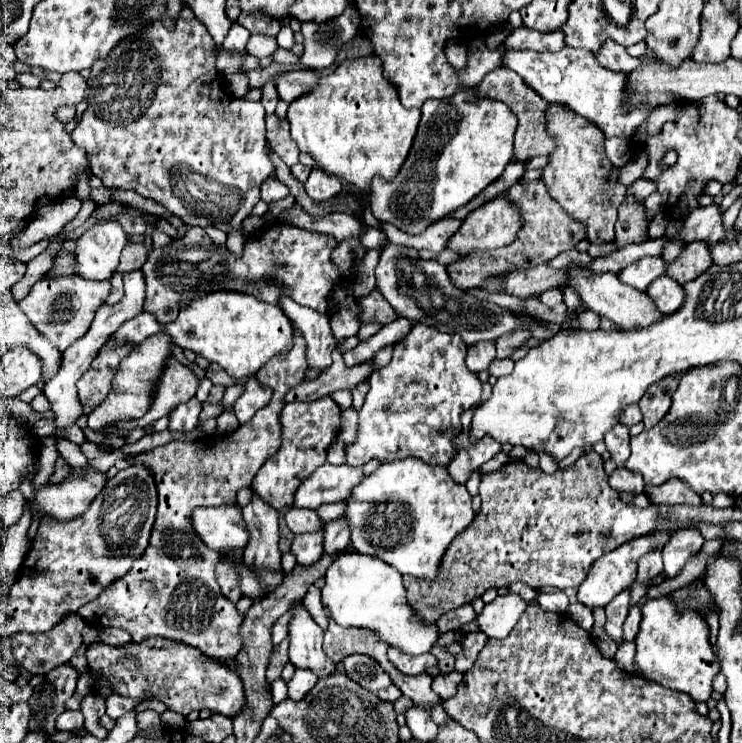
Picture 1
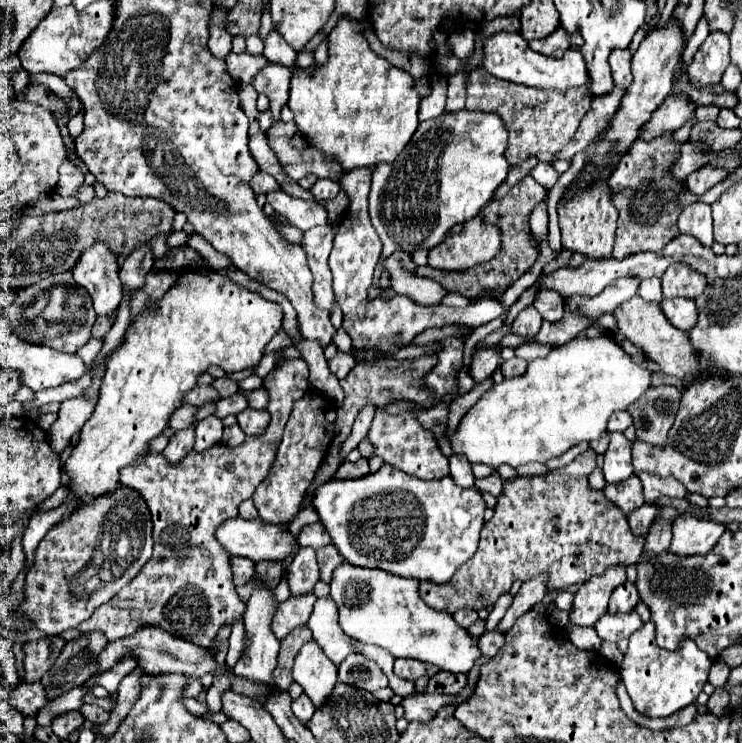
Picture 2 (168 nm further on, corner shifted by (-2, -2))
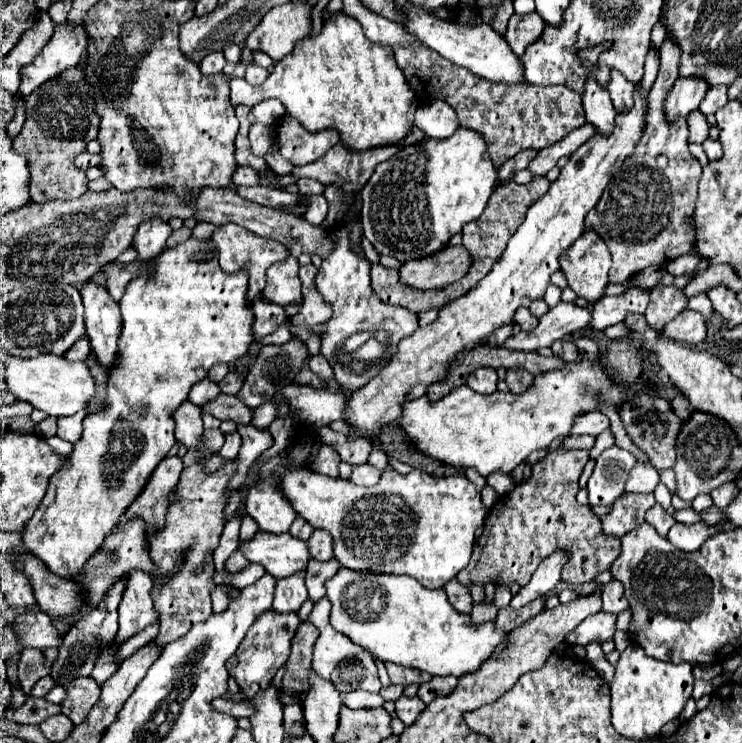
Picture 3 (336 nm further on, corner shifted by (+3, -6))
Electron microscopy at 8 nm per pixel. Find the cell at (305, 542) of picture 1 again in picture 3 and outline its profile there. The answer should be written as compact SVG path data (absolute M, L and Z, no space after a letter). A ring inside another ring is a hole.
M297 572L295 576L277 580L275 586L275 600L273 600L273 612L297 612L301 604L307 600L307 588L305 588L305 572Z

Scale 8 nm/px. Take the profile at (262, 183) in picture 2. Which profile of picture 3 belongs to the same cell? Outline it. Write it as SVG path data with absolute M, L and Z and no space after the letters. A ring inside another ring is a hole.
M237 166L237 170L233 172L233 184L241 184L241 186L257 186L257 184L259 184L259 172L255 172L255 168Z

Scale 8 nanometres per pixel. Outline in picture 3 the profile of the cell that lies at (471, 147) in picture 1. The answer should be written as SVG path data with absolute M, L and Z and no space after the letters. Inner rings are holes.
M457 128L457 132L447 140L425 138L419 144L405 146L391 160L377 164L373 176L361 190L363 234L379 254L397 258L401 262L431 256L439 252L439 248L445 248L451 236L461 232L467 222L477 220L483 214L485 204L495 188L495 178L497 172L491 164L485 140L473 130Z

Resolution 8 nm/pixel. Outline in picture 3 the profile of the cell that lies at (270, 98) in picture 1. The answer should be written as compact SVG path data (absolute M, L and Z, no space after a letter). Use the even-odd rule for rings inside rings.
M251 124L251 130L249 130L249 140L251 140L251 152L259 158L265 158L267 150L271 148L273 144L273 138L271 138L271 130L263 124Z

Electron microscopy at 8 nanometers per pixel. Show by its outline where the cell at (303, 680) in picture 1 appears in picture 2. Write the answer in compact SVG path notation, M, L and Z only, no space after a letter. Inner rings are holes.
M300 694L296 700L292 700L292 712L296 714L296 718L302 724L308 724L308 720L314 714L314 704L312 704L312 700L308 700L306 694Z

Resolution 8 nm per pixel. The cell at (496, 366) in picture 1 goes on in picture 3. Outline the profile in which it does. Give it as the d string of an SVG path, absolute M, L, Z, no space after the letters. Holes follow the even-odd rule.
M507 370L505 382L513 394L521 394L533 384L533 376L525 370Z

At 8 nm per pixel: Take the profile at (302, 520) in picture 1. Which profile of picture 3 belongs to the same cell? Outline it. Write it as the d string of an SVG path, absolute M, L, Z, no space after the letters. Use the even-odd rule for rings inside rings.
M315 530L313 536L307 540L311 548L311 556L315 560L331 560L333 558L333 540L327 530Z

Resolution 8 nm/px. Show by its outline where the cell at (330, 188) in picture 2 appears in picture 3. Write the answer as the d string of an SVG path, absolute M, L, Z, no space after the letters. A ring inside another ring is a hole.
M323 194L309 196L309 198L311 198L311 204L309 204L309 210L305 214L305 220L311 222L311 224L321 224L327 218L327 210L329 210L327 200L325 200Z

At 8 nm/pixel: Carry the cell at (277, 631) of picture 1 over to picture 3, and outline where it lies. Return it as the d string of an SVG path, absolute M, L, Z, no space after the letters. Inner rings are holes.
M269 610L263 616L259 616L259 620L255 620L255 624L249 628L247 636L243 638L243 644L239 646L239 652L235 652L231 660L227 660L229 676L235 678L235 682L239 684L241 692L247 698L257 696L259 692L271 686L271 678L287 662L291 650L291 638L295 636L299 624L301 622L297 614L275 614Z

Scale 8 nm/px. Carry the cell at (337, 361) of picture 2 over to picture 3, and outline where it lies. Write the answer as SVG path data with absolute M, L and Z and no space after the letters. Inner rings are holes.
M311 356L309 368L311 368L311 372L315 372L317 376L321 376L325 380L331 380L333 378L333 368L329 366L329 362L323 356Z

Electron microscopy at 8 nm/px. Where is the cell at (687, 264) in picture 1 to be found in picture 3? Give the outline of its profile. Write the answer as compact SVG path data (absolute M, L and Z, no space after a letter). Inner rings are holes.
M655 286L649 298L651 300L645 310L645 320L647 326L655 328L655 332L663 332L663 326L681 314L687 306L687 298L675 286Z

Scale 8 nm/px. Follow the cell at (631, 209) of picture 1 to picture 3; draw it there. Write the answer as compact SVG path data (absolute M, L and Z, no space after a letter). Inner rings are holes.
M667 38L661 46L659 76L649 92L647 132L643 132L639 148L635 148L627 158L627 164L615 172L599 204L585 220L585 230L597 232L613 256L611 282L625 282L647 266L665 266L669 260L687 254L695 242L695 226L691 218L697 200L701 164L687 148L685 118L669 124L663 114L663 100L677 80L677 64L679 48Z

